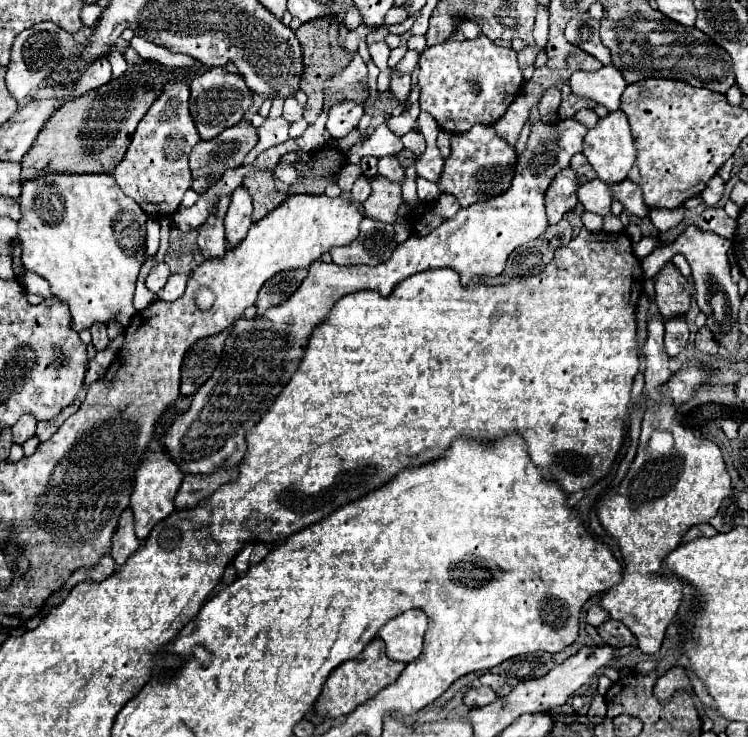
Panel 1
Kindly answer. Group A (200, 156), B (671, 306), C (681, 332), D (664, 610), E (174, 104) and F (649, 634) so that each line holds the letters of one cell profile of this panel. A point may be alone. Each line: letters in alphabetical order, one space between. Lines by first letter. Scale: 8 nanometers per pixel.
A
B
C
D F
E

